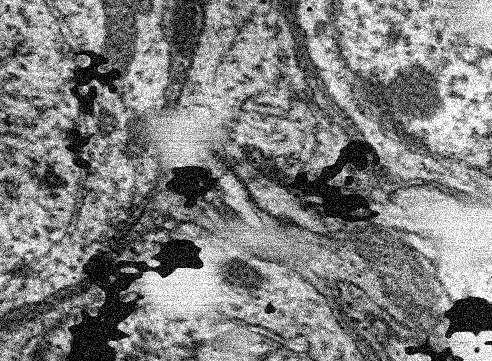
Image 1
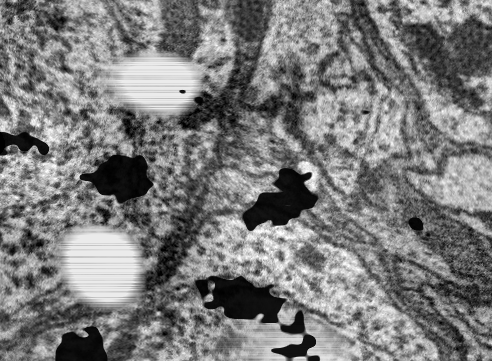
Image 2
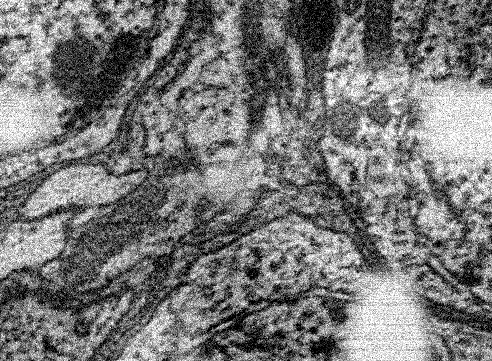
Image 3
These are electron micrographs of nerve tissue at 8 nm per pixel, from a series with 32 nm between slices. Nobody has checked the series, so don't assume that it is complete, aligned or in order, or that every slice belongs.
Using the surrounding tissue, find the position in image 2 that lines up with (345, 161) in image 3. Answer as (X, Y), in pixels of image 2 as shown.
(194, 141)

